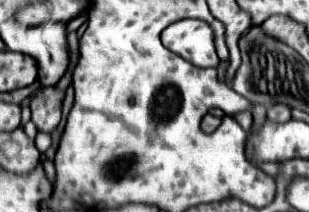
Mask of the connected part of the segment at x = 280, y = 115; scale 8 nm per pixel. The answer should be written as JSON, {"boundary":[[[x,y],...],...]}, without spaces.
{"boundary":[[[273,105],[273,107],[269,107],[267,109],[267,119],[269,121],[279,121],[279,123],[283,123],[283,121],[289,121],[289,107],[287,105]]]}

